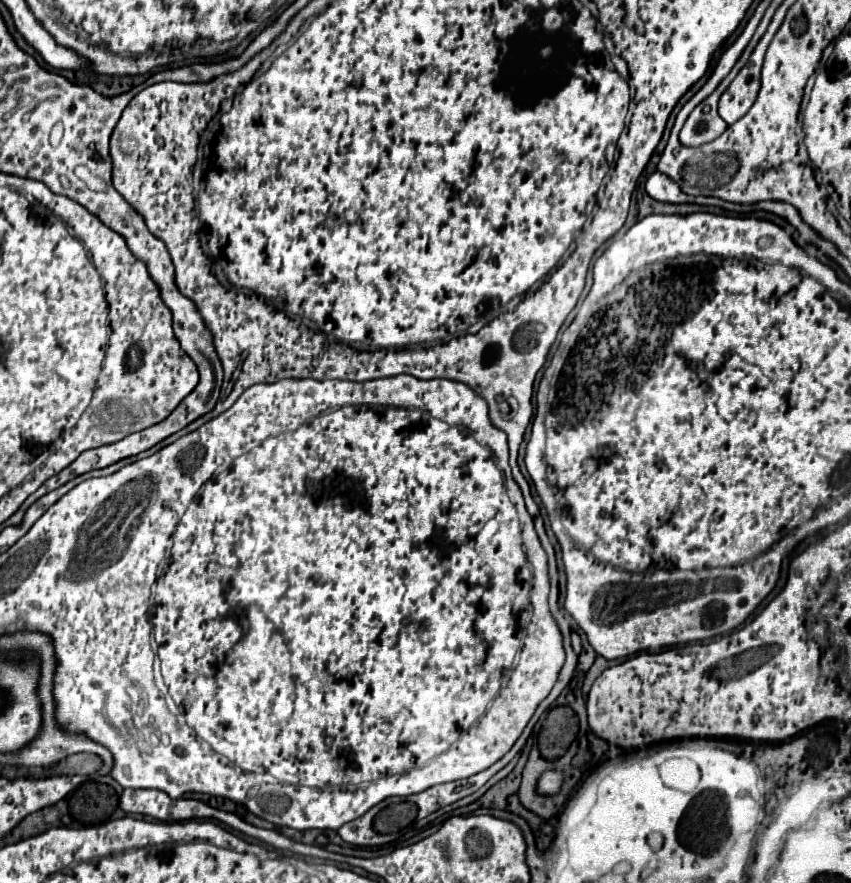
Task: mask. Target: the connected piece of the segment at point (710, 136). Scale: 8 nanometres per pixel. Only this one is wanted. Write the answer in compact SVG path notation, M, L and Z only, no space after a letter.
M728 75L720 85L718 91L710 95L710 99L704 99L688 117L680 131L680 141L686 147L700 147L704 143L710 143L726 131L726 121L718 115L718 99L726 91L726 87L732 83L732 75Z

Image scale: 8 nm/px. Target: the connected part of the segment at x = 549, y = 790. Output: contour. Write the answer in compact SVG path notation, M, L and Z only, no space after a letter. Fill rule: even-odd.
M546 771L542 777L540 777L540 783L538 783L538 791L542 795L552 795L560 789L562 785L562 773L558 771Z

